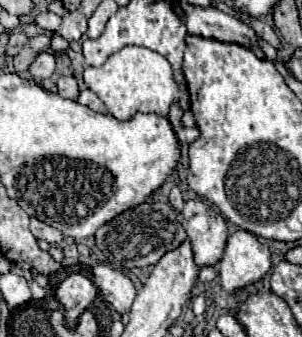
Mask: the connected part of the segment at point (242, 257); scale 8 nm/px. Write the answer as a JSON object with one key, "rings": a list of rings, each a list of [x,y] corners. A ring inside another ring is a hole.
{"rings":[[[237,230],[229,236],[225,254],[219,260],[221,286],[235,292],[261,280],[271,268],[271,250],[255,234]]]}

